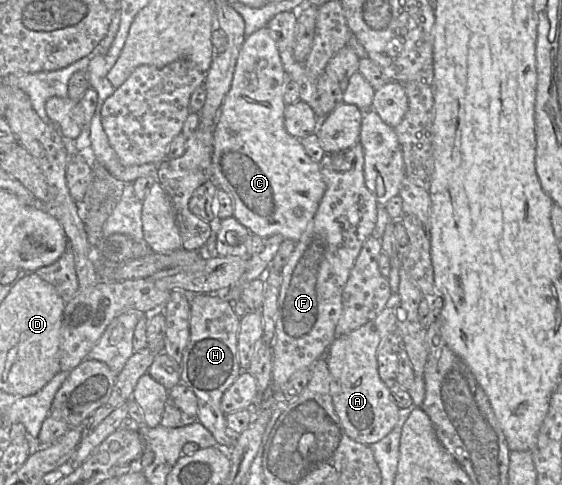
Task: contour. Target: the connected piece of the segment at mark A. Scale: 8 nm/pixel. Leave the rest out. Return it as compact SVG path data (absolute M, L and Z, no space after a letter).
M392 293L384 309L370 322L336 338L326 361L333 381L332 401L335 413L348 437L365 445L378 442L388 435L398 422L400 408L391 397L390 389L378 373L377 352L384 339L397 330L397 310L400 296Z

